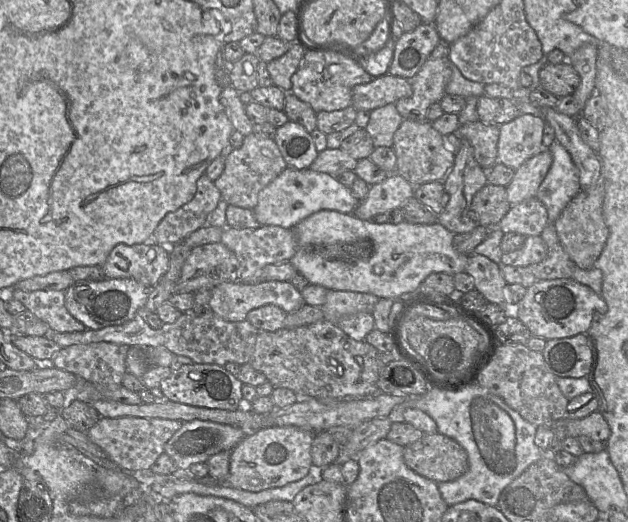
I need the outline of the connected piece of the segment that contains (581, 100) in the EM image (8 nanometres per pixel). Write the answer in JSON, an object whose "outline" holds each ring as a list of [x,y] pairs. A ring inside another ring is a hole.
{"outline":[[[584,44],[567,59],[580,77],[580,84],[572,94],[578,103],[578,116],[581,115],[586,101],[595,92],[597,55],[597,46]]]}

